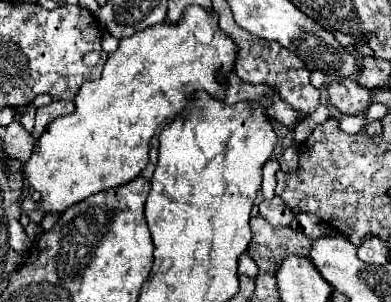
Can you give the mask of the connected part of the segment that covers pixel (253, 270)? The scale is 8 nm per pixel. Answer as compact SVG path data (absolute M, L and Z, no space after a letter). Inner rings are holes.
M247 252L239 256L239 274L245 274L249 278L257 276L257 264L255 264L255 260L251 256L247 256Z

